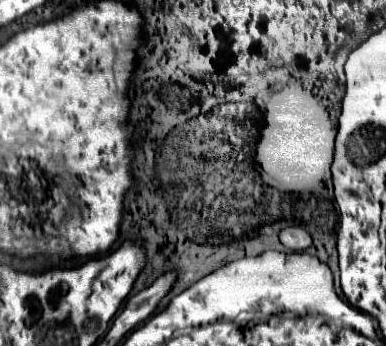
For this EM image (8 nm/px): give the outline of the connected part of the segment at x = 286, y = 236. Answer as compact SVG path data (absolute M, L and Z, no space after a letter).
M287 226L279 232L279 238L281 238L281 244L287 248L287 250L293 250L293 252L303 252L311 246L311 236L299 228L299 226Z

